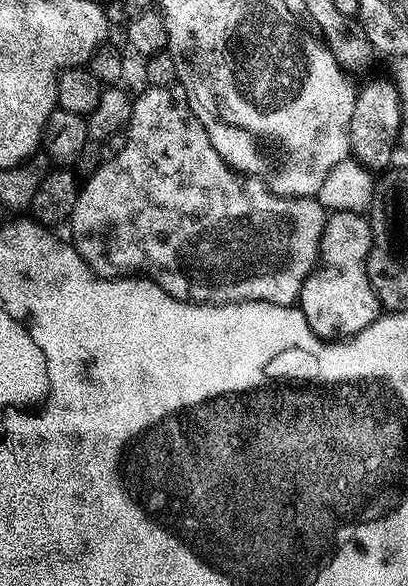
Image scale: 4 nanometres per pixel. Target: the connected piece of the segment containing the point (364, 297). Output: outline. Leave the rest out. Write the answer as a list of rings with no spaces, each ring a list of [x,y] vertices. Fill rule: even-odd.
[[[335,209],[328,214],[327,224],[319,246],[319,262],[315,270],[303,283],[297,300],[297,306],[307,318],[309,329],[318,339],[324,341],[346,341],[352,335],[361,333],[375,319],[380,318],[379,297],[371,287],[367,276],[367,258],[373,246],[371,242],[371,224],[368,216],[355,209]]]

